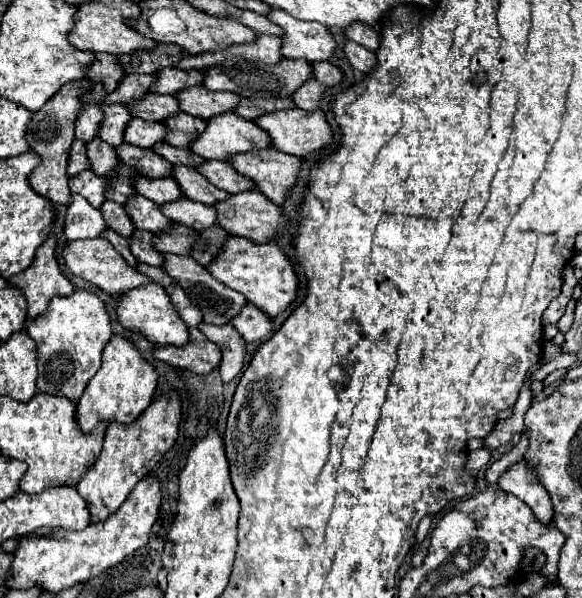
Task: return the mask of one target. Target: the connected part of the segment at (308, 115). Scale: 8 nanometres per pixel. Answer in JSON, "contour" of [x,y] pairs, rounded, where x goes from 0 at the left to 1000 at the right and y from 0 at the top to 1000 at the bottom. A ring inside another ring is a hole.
{"contour":[[[503,179],[503,182],[490,182],[490,186],[469,186],[469,189],[455,189],[442,199],[435,199],[435,206],[462,226],[469,249],[497,256],[497,259],[510,259],[510,263],[524,263],[531,256],[555,249],[569,236],[569,226],[572,226],[555,186],[548,186],[548,182],[521,186],[521,182]]]}

